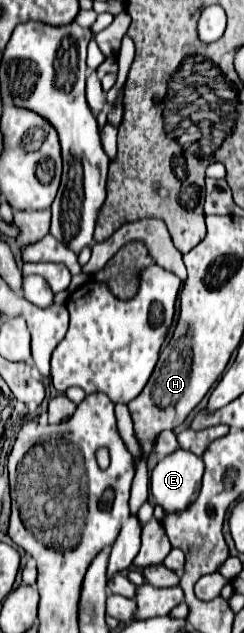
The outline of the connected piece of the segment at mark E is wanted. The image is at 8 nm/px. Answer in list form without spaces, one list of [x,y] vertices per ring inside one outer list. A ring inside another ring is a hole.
[[[183,449],[167,455],[151,473],[155,503],[165,511],[165,515],[185,511],[195,501],[195,495],[201,487],[201,475],[201,457]]]

